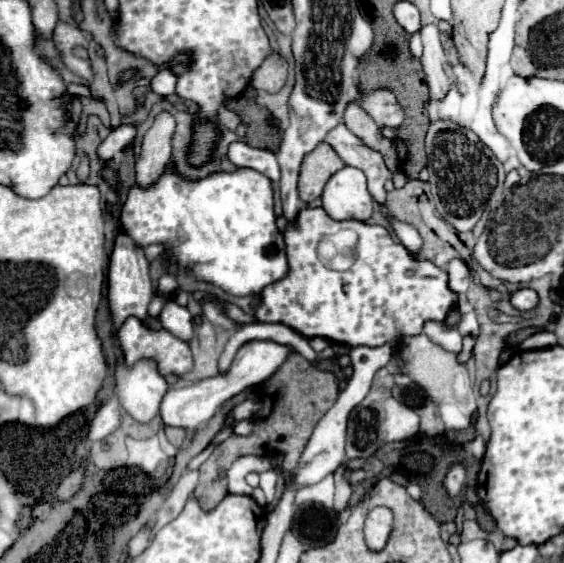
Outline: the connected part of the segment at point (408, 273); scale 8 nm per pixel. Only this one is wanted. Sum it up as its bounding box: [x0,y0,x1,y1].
[258,207,458,347]

